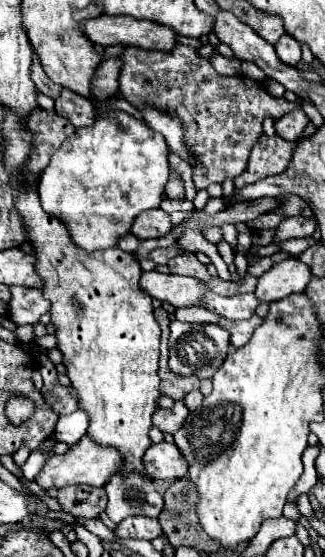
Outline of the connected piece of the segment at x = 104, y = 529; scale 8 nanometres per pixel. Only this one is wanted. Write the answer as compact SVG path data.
M77 518L76 520L103 541L113 541L115 538L114 531L110 530L99 518L88 520Z

